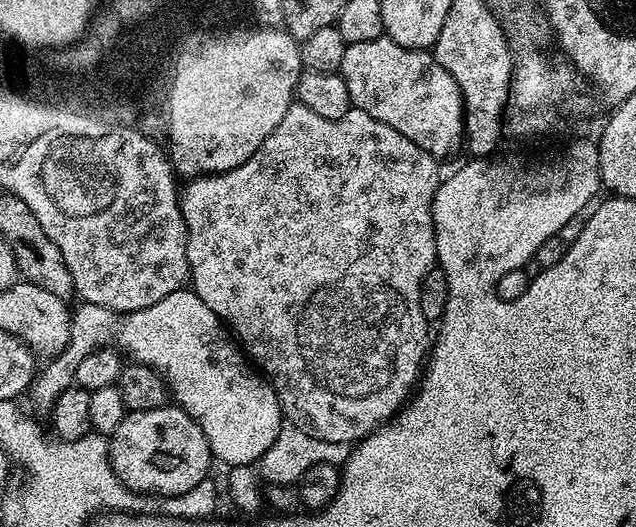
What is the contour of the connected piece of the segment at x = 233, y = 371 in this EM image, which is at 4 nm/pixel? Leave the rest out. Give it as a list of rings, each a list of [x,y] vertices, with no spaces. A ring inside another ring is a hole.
[[[191,288],[163,296],[151,308],[120,314],[99,304],[81,302],[69,319],[69,345],[33,375],[28,393],[56,396],[74,385],[79,365],[92,350],[116,347],[133,362],[151,366],[164,376],[172,401],[203,428],[214,459],[229,468],[260,463],[283,427],[277,391],[254,367],[240,345]],[[250,366],[250,367],[249,367]],[[253,370],[254,371],[253,371]],[[253,462],[253,463],[252,463]]]

